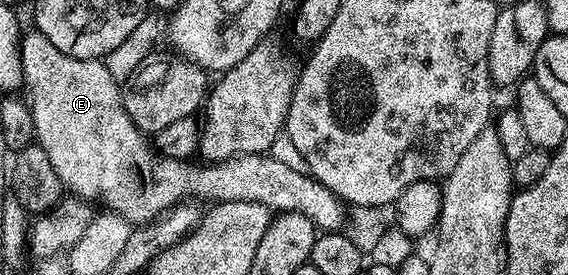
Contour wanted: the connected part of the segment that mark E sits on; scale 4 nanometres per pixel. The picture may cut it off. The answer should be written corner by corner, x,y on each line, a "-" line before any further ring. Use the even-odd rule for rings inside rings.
35,29
25,30
20,36
20,57
22,59
22,73
24,74
23,90
28,91
26,94
26,102
32,108
32,116
34,117
34,129
36,130
35,142
39,143
42,149
46,149
46,157
50,157
50,165
54,165
54,173
58,173
58,181
61,188
65,192
71,193
75,198
87,201
89,204
97,205
109,211
117,211
122,217
126,217
126,221
133,225
143,225
152,222
162,214
163,211
170,210
177,203
187,200
191,197
193,200
209,199
208,203
215,205
217,203
225,203
226,201
254,201
258,205
266,205
269,211
273,213
283,213
285,211
293,211
294,213
302,213
306,217
310,217
310,221
321,232
340,231
346,223
346,204
343,199
339,199
334,192
326,189
326,185
322,185
311,175
291,170
289,166
282,165
276,161
272,155
265,153
262,155
240,155
236,159
227,159
221,163
204,163
195,167
195,162
181,161
178,159
167,159
165,155
160,154
155,146
150,142
149,136
143,131
139,131
134,125
134,121
130,121
128,109
125,100
122,98
122,87
117,79
110,77
107,66
99,59
79,59
78,57
70,57
66,53
62,53
58,49
54,49
54,45
50,45
50,41
46,41
46,37
42,32

